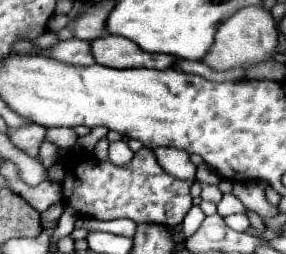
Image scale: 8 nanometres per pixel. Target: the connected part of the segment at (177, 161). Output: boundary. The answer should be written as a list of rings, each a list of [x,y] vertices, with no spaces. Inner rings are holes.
[[[156,148],[156,158],[160,162],[160,166],[176,176],[178,180],[188,180],[188,182],[196,182],[196,166],[188,160],[188,152],[176,150],[176,148]]]

